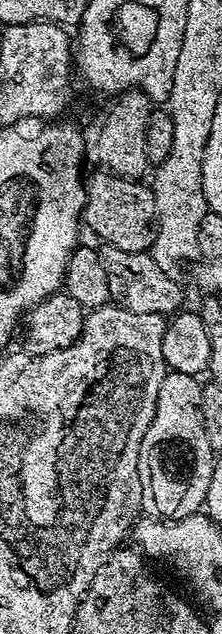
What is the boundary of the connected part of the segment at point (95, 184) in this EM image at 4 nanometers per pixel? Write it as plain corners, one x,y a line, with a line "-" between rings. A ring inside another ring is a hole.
99,171
86,185
86,196
84,199
84,211
82,221
85,226
88,225
104,240
105,246
113,245
122,251
134,251
143,253
151,250
152,244
156,241
156,200
152,194
151,188
147,184
131,177
118,177
114,173

